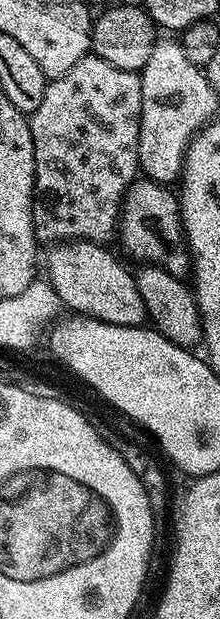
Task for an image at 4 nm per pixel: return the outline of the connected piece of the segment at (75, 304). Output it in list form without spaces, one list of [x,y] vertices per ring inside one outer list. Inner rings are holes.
[[[60,241],[47,255],[46,282],[57,293],[60,304],[68,312],[88,315],[109,325],[142,327],[148,322],[145,301],[135,284],[134,274],[123,268],[123,263],[101,243]]]

